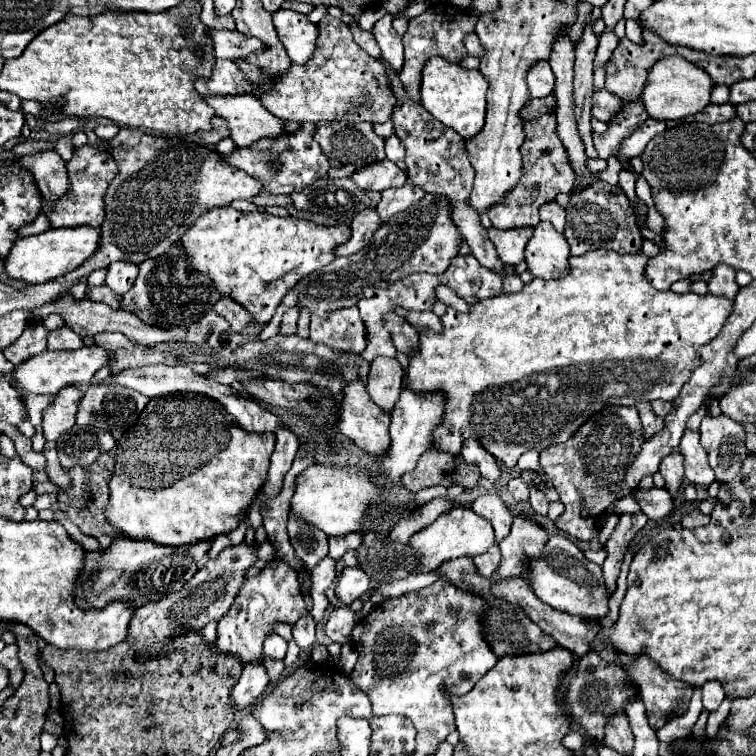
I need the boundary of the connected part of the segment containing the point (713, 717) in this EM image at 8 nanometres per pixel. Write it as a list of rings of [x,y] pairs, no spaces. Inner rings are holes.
[[[727,694],[722,704],[719,708],[711,712],[708,717],[707,725],[706,725],[706,736],[708,738],[713,738],[716,736],[720,724],[727,718],[730,712],[730,707],[733,699],[737,699],[737,696],[733,696],[732,694]]]

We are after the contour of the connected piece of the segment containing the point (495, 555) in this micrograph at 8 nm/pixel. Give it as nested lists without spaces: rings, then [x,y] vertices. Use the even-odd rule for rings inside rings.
[[[495,544],[489,552],[485,552],[483,556],[475,556],[475,558],[473,558],[475,566],[479,568],[479,572],[481,572],[483,576],[487,576],[487,578],[491,578],[491,576],[497,572],[499,560],[501,560],[501,552],[499,552],[499,546],[497,546],[497,544]]]

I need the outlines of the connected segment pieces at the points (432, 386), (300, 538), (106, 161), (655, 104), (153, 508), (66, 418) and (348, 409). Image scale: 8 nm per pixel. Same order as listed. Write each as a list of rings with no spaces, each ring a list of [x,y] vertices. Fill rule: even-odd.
[[[589,250],[583,256],[571,256],[569,258],[569,274],[559,280],[541,280],[533,278],[527,282],[519,292],[513,294],[499,294],[495,298],[479,300],[477,310],[469,310],[467,314],[459,314],[451,306],[447,306],[447,312],[441,316],[443,332],[431,332],[431,330],[419,330],[419,348],[409,354],[409,366],[407,366],[407,390],[423,394],[423,392],[443,392],[445,396],[445,414],[443,422],[433,432],[433,448],[439,448],[441,452],[459,454],[463,448],[463,442],[469,438],[475,438],[481,442],[481,446],[491,452],[501,464],[507,468],[513,468],[519,460],[519,456],[527,450],[541,452],[543,448],[551,444],[559,444],[563,440],[569,440],[585,420],[589,420],[595,412],[603,410],[605,406],[635,406],[641,400],[673,400],[679,396],[683,384],[689,380],[691,370],[699,366],[699,348],[713,340],[719,330],[723,328],[727,316],[733,310],[733,302],[727,298],[719,298],[713,294],[675,294],[671,290],[659,292],[655,290],[645,278],[643,268],[647,264],[647,256],[643,252],[637,254],[617,254],[613,250]]]
[[[297,518],[287,520],[287,532],[297,558],[301,560],[303,568],[311,574],[311,568],[315,568],[315,564],[319,564],[319,560],[327,556],[327,534]]]
[[[85,144],[81,148],[73,150],[71,160],[67,162],[67,174],[69,174],[69,188],[59,200],[43,200],[41,212],[49,218],[51,228],[77,228],[77,226],[101,226],[103,222],[103,194],[107,190],[107,184],[117,174],[117,164],[111,158],[109,152],[101,152],[91,144]]]
[[[665,56],[653,64],[647,84],[641,92],[641,102],[645,112],[655,120],[681,120],[689,114],[701,112],[709,104],[709,92],[713,88],[711,78],[687,60],[677,60],[675,56]]]
[[[179,392],[179,394],[163,396],[163,398],[151,398],[147,408],[139,416],[137,424],[133,428],[129,428],[121,436],[121,440],[117,440],[117,446],[115,446],[115,472],[111,474],[111,480],[109,480],[111,494],[109,494],[109,506],[105,508],[107,522],[111,522],[113,528],[119,528],[131,540],[151,540],[151,542],[163,544],[163,546],[195,544],[199,540],[211,540],[219,534],[227,534],[235,528],[237,514],[241,510],[249,508],[249,504],[253,502],[257,490],[263,486],[267,470],[269,470],[269,458],[273,454],[273,446],[275,446],[275,436],[273,434],[245,432],[243,428],[239,428],[239,424],[235,424],[235,418],[217,400],[211,400],[207,396],[199,396],[199,394],[193,394],[193,392]]]
[[[65,386],[63,392],[57,392],[53,404],[43,412],[43,436],[47,442],[57,440],[75,424],[75,412],[81,398],[83,392],[77,386]]]
[[[351,380],[351,384],[347,384],[343,388],[343,394],[339,398],[339,422],[337,428],[341,434],[345,434],[349,440],[353,440],[359,448],[363,448],[367,454],[373,456],[381,456],[387,446],[389,446],[389,414],[379,410],[379,406],[375,406],[365,390],[363,380]]]

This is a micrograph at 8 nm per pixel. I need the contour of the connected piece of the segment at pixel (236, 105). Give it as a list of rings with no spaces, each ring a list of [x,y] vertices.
[[[235,94],[235,96],[209,96],[209,98],[203,98],[213,110],[215,110],[215,116],[223,118],[229,126],[229,138],[237,144],[237,146],[249,146],[251,142],[263,138],[263,136],[279,136],[283,134],[283,120],[275,118],[271,112],[267,112],[261,102],[255,98],[255,96],[249,96],[249,94]]]

